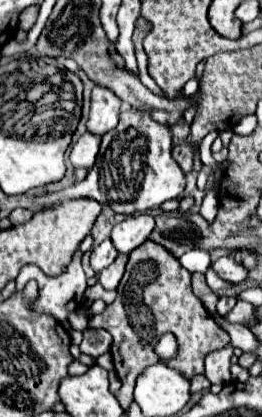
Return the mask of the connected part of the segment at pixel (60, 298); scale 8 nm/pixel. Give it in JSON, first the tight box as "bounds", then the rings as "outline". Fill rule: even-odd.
{"bounds":[17,250,87,322],"outline":[[[77,250],[73,254],[67,270],[55,278],[45,276],[43,270],[37,268],[35,264],[25,264],[17,276],[17,288],[21,290],[25,286],[25,282],[37,280],[39,300],[35,302],[35,310],[53,314],[55,318],[59,318],[59,322],[63,322],[63,320],[67,320],[67,314],[71,310],[81,306],[83,292],[87,288],[87,278],[81,268],[81,256],[83,256],[83,252]],[[67,306],[75,306],[75,308],[67,308]]]}

